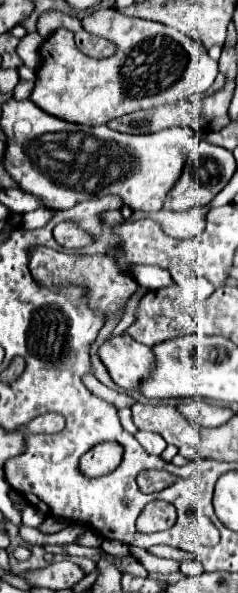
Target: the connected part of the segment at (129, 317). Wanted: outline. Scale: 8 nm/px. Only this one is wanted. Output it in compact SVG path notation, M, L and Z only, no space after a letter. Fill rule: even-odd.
M135 294L135 298L131 298L131 302L126 305L122 320L111 333L112 337L117 334L122 334L134 322L137 311L137 304L139 304L141 296L143 296L143 294Z

